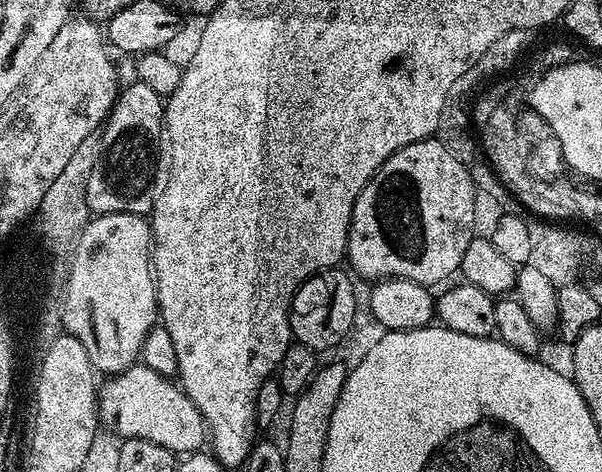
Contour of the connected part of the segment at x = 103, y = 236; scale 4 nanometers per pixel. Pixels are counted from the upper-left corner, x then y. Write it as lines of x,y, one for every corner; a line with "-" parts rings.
101,214
92,217
80,232
72,258
72,274
68,280
63,312
64,331
85,344
91,365
100,375
113,376
140,361
145,336
157,324
158,317
155,275
151,269
150,221
142,214

